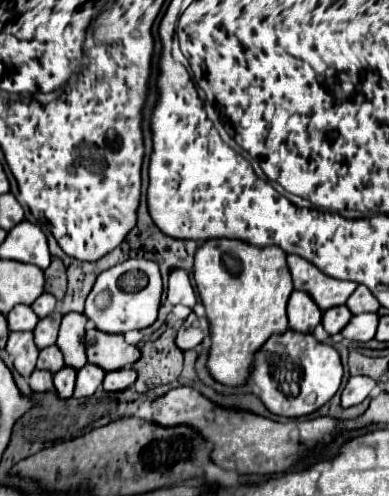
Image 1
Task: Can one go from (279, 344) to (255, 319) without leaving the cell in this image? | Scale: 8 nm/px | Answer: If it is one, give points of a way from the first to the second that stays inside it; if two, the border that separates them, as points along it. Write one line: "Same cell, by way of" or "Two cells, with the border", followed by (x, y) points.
Two cells, with the border (250, 383), (256, 353), (264, 346), (266, 341), (272, 338), (272, 335), (283, 335), (289, 328)

